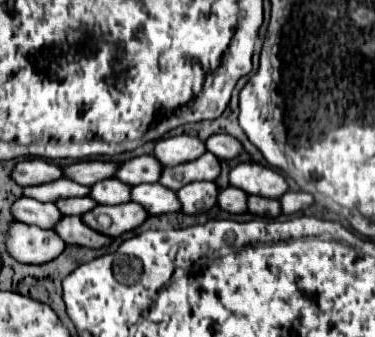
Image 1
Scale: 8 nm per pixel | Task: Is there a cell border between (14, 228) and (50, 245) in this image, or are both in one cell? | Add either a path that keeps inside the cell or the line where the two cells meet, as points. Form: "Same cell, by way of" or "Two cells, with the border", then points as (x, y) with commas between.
Same cell, by way of (34, 256)

